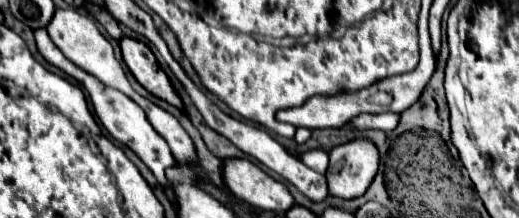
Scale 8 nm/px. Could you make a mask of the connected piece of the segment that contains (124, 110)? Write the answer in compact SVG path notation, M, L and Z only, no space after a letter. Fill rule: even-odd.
M45 28L35 30L35 42L37 42L37 50L41 52L41 56L43 56L49 64L61 68L65 74L73 76L79 84L83 84L83 88L89 92L89 98L91 98L91 102L93 102L93 106L95 106L95 112L97 112L101 124L107 128L107 132L109 132L117 142L121 142L121 144L125 144L127 148L131 148L131 150L143 160L143 164L155 174L157 182L159 182L161 186L167 186L169 180L167 180L167 176L165 176L165 170L167 170L167 168L173 168L177 162L175 162L175 158L171 156L171 150L169 150L167 142L163 140L163 136L161 136L159 132L155 132L155 128L153 128L151 122L147 120L145 112L143 112L135 102L131 102L125 94L121 94L119 90L113 90L113 88L103 86L95 76L87 74L85 70L81 70L79 66L75 66L71 60L67 60L67 58L63 56L63 52L51 42L51 38L49 38L49 34L47 34Z

